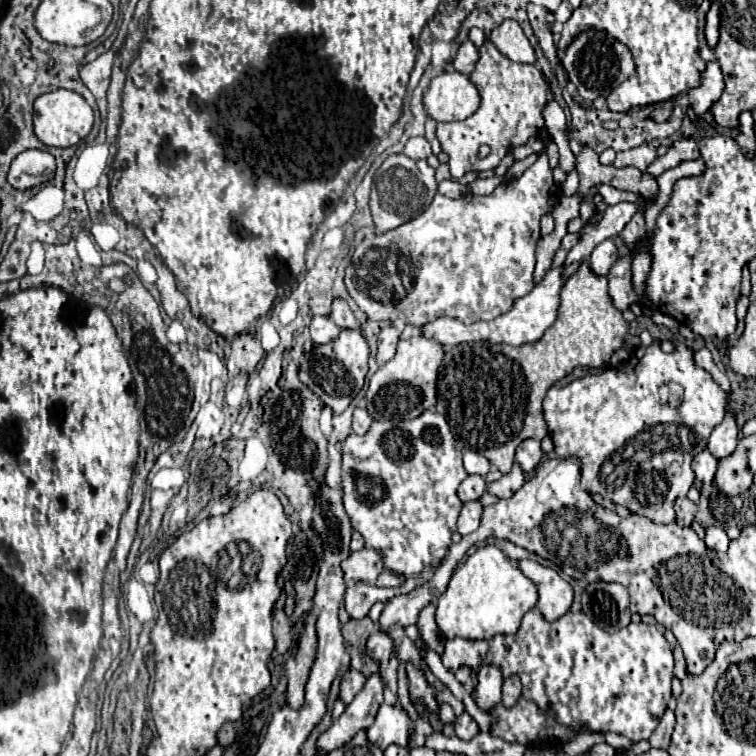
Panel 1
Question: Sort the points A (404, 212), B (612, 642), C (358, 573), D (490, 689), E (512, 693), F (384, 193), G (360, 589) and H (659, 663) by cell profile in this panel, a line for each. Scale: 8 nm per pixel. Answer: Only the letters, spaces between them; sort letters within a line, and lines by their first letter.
A F
B H
C
D
E
G

